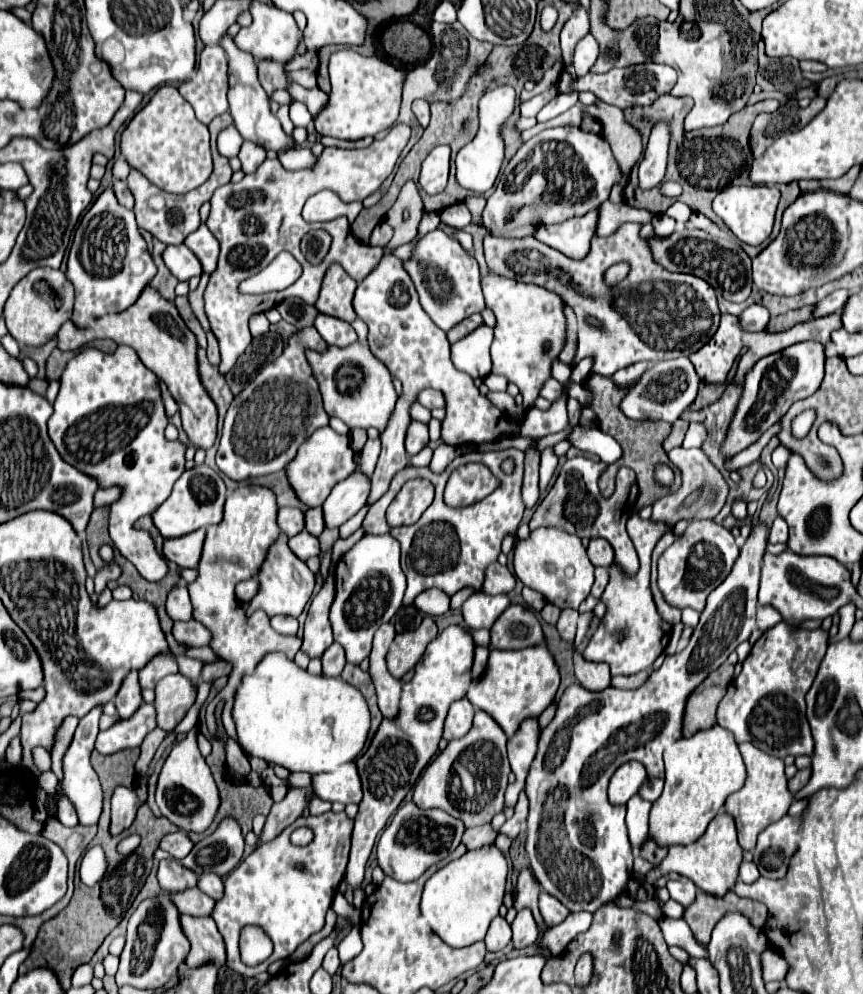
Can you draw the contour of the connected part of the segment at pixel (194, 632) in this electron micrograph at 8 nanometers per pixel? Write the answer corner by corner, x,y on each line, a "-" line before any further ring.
173,621
171,629
177,643
185,647
203,647
211,641
211,633
199,621

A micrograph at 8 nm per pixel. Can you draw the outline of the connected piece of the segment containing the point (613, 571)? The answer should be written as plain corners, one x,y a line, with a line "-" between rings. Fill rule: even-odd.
631,515
627,521
627,533
639,555
639,571
635,575
627,575
615,563
609,567
609,583
601,597
601,601
607,605
607,613
601,619
597,631
591,635
583,657
587,661
605,661
611,667
611,675
633,675
649,669
669,643
671,625
663,623
661,615
657,613
650,588
653,547
667,533
667,529
669,527
665,523
651,523
651,519
643,521
639,515

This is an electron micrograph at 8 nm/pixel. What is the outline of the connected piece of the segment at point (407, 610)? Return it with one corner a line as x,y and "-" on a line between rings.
409,605
409,607
401,607
397,611
397,615
393,617
393,625
395,625
397,633
403,633
403,631
411,631
411,629
419,627
421,619
423,619
423,613
415,605

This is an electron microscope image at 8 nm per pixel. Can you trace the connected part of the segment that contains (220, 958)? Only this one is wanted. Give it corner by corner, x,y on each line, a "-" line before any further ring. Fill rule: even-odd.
179,915
183,933
191,943
191,951
185,959
189,969
195,969
207,961
215,961
219,967
225,965
225,943
211,917
191,917

